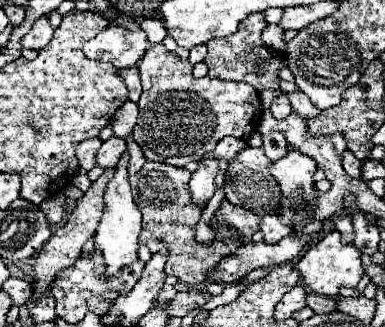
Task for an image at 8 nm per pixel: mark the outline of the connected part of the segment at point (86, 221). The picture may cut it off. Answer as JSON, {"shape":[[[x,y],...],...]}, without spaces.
{"shape":[[[108,170],[104,172],[96,182],[92,182],[92,186],[86,190],[86,194],[76,202],[76,208],[72,210],[72,214],[68,216],[68,222],[54,230],[54,234],[50,236],[50,240],[42,246],[38,258],[36,258],[36,264],[34,264],[34,272],[36,272],[36,282],[34,282],[34,298],[40,298],[48,292],[52,280],[56,278],[56,274],[68,266],[72,266],[80,254],[82,254],[82,246],[86,244],[88,238],[94,236],[96,228],[98,228],[98,222],[102,218],[102,208],[104,208],[104,200],[102,200],[102,194],[104,194],[104,188],[108,184],[108,180],[114,176],[114,170]]]}

